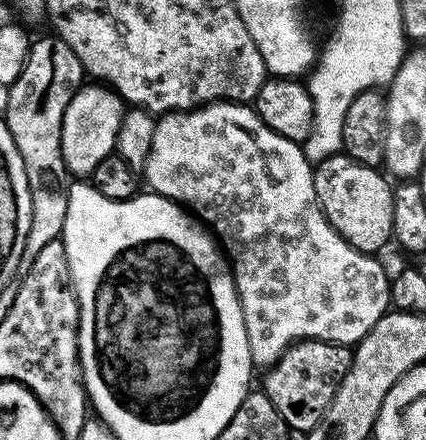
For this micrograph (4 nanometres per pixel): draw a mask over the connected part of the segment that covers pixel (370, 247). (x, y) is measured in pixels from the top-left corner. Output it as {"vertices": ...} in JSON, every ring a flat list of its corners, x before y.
{"vertices":[[339,152,314,166,314,183,316,200,324,216,330,221,332,228,336,228,336,232,340,232,340,236,344,236,344,240,352,244,352,248,365,254,377,255,378,250,392,242,394,191,391,179,381,169,360,164,345,152]]}

